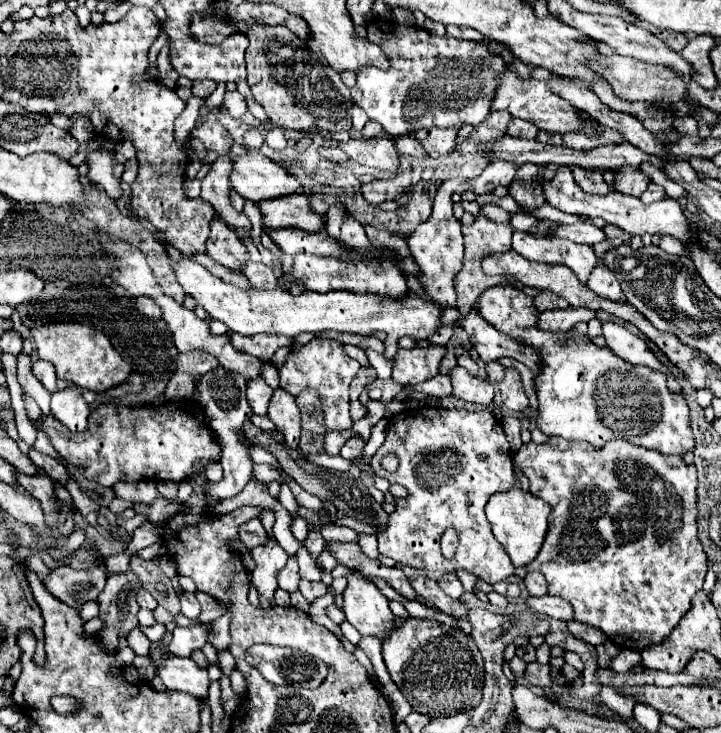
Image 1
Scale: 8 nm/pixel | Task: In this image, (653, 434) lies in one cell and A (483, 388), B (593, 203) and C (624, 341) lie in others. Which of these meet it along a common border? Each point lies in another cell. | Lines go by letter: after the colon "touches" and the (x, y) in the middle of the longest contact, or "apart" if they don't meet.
A: apart
B: apart
C: touches (645, 366)

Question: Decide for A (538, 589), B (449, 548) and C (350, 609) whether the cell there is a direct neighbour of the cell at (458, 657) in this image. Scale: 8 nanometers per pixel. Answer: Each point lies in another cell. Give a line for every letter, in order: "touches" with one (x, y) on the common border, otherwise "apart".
A: apart
B: apart
C: touches (391, 632)

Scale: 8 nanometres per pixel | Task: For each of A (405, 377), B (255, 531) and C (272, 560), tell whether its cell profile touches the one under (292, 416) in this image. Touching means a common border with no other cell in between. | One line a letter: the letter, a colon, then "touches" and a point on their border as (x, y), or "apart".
A: apart
B: apart
C: apart

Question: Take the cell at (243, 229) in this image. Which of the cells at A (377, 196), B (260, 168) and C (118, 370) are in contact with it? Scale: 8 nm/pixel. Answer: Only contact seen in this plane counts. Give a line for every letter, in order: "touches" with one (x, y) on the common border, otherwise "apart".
A: apart
B: touches (230, 171)
C: apart

